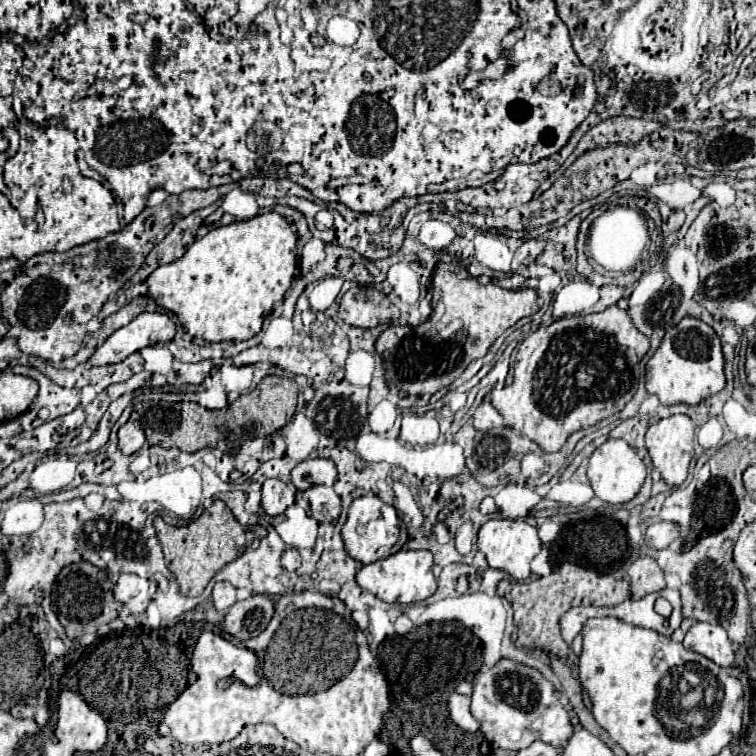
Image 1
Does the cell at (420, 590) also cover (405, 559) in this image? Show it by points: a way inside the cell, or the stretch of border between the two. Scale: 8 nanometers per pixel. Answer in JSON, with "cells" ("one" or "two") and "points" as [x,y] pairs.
{"cells":"one","points":[[412,575]]}

